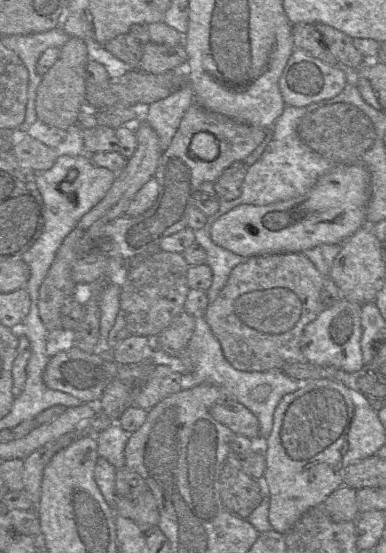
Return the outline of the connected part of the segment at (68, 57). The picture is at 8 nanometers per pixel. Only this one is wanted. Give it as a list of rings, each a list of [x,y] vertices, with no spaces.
[[[70,37],[60,48],[56,62],[42,76],[35,100],[37,119],[63,130],[80,123],[86,108],[85,74],[88,60],[84,41],[78,37]]]

